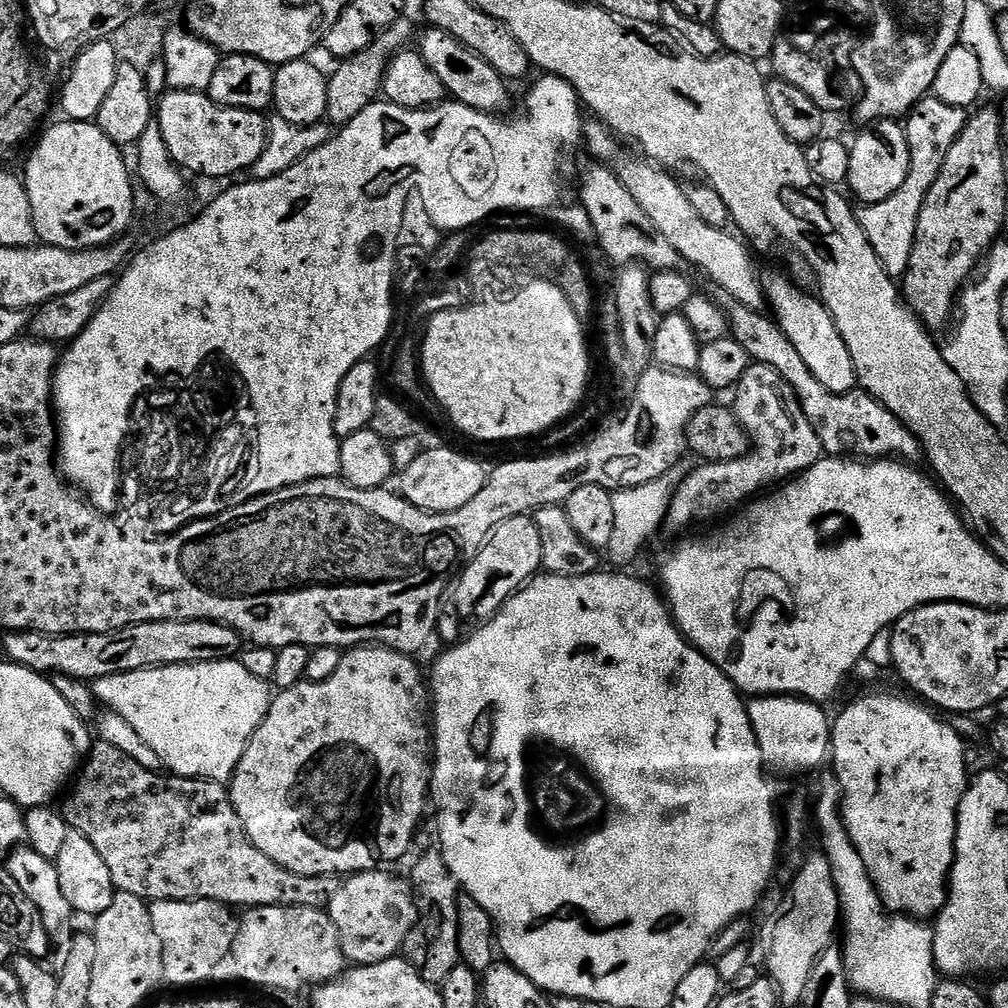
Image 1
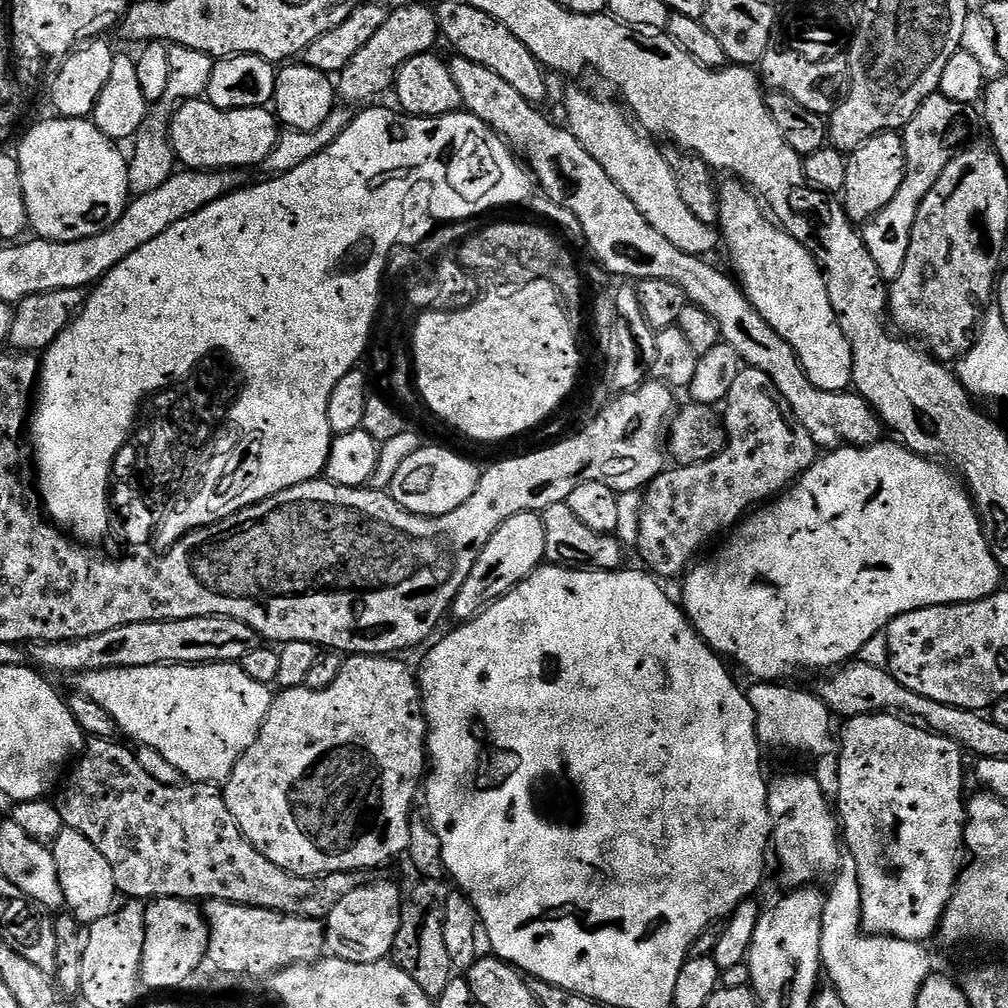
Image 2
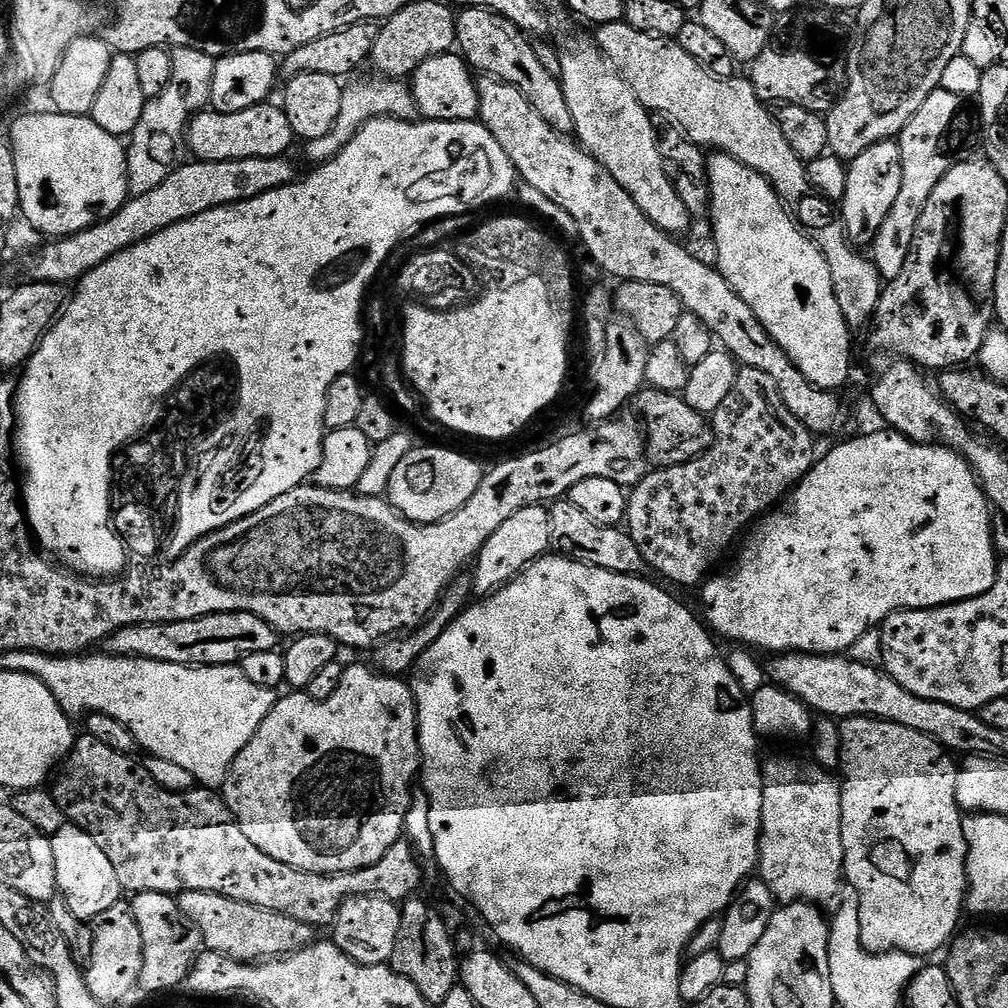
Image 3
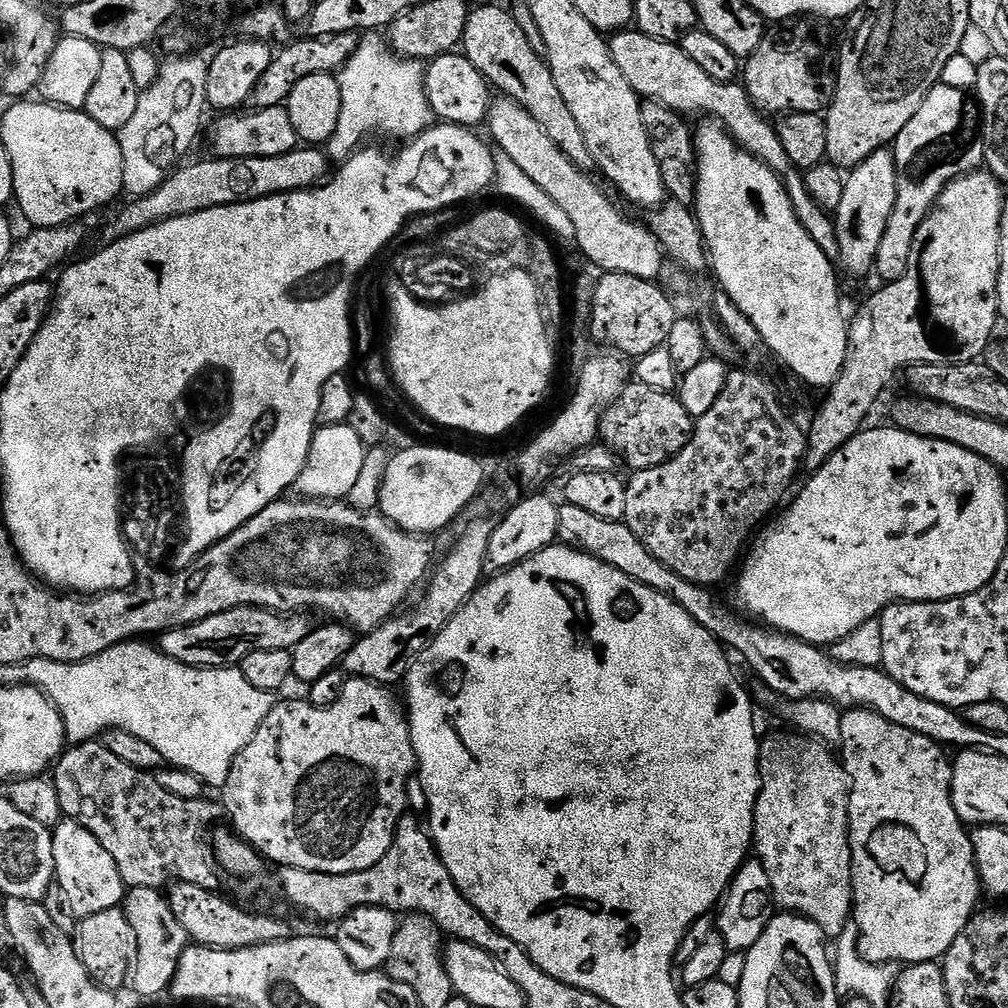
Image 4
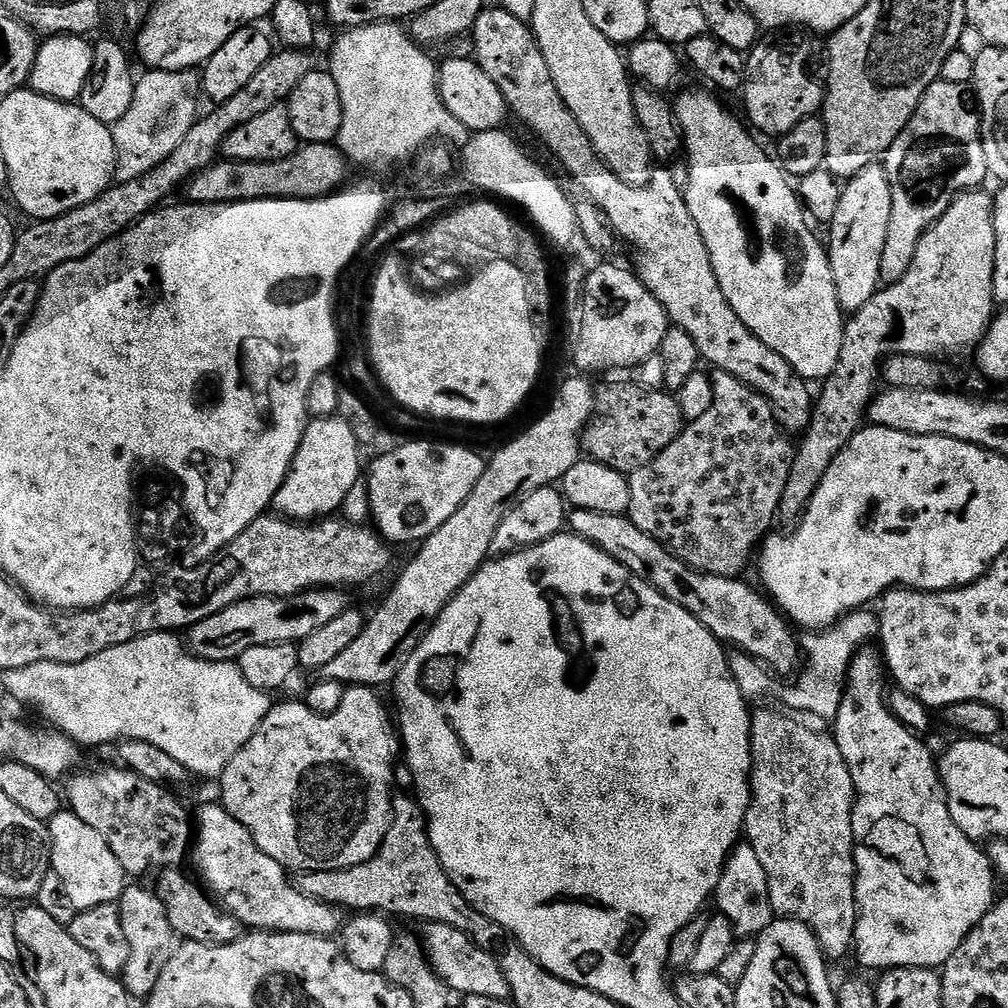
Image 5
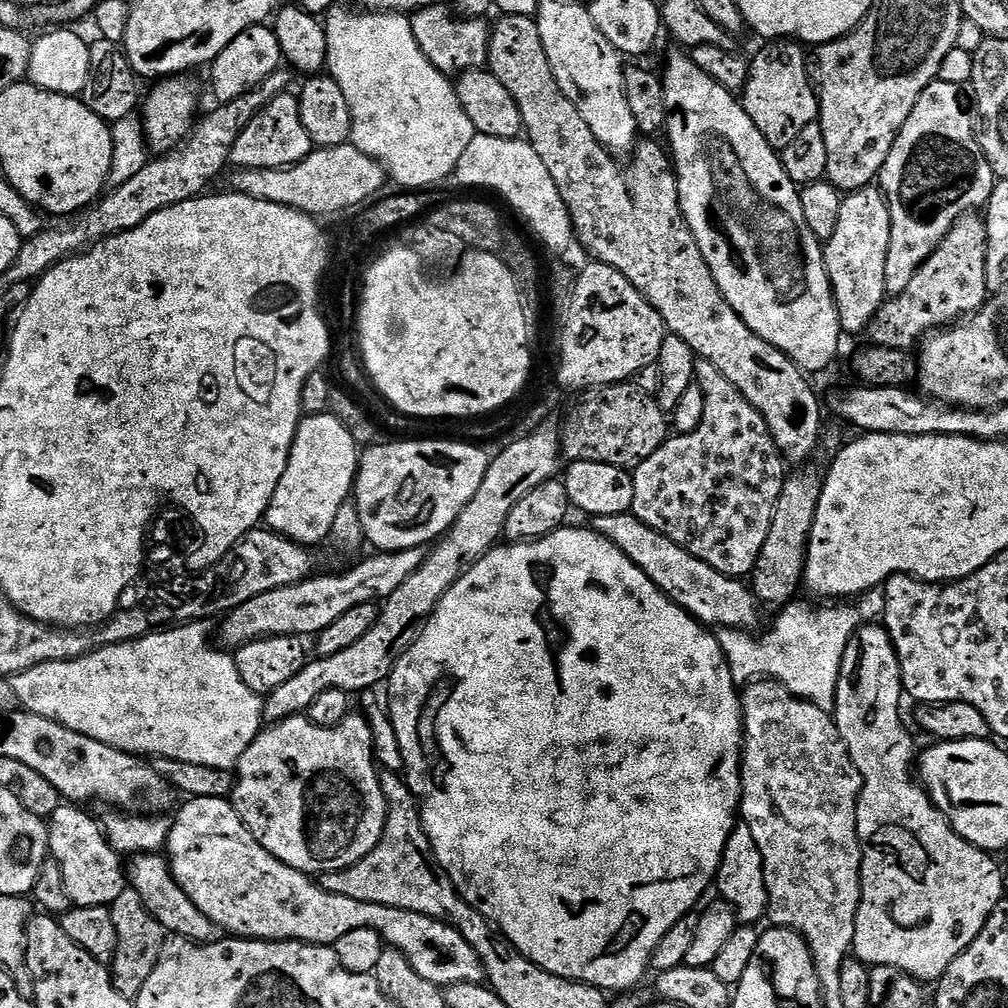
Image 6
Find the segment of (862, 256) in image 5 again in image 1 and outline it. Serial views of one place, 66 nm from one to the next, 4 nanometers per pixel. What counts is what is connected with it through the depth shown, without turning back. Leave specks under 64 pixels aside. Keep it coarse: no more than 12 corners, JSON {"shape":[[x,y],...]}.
{"shape":[[878,120],[850,144],[847,187],[860,204],[906,182],[903,123]]}

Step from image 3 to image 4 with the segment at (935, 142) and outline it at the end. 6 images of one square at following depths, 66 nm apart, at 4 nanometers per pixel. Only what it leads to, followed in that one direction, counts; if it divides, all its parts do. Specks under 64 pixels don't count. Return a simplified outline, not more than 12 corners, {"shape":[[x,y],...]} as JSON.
{"shape":[[935,84],[890,151],[896,201],[874,269],[906,274],[942,190],[984,164],[982,113]]}

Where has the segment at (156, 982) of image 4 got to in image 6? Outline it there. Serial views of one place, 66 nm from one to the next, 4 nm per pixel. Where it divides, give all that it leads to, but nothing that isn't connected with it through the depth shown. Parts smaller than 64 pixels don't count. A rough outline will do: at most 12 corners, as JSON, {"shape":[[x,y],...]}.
{"shape":[[131,886],[110,907],[118,994],[146,986],[166,933]]}

